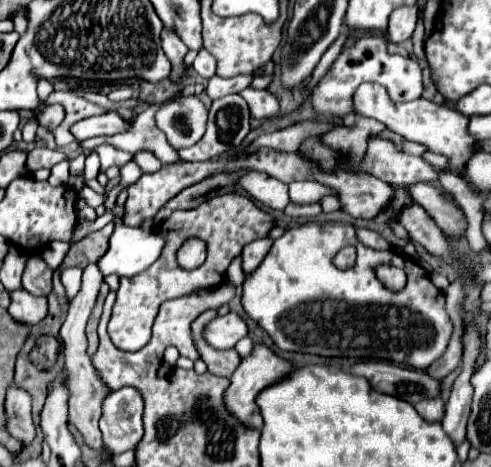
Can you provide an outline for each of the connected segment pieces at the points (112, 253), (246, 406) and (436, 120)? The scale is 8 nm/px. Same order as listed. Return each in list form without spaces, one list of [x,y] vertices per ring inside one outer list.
[[[114,220],[115,232],[109,238],[109,250],[97,260],[101,274],[131,278],[147,270],[161,254],[163,238],[151,230],[123,226],[121,220]]]
[[[255,344],[251,354],[245,356],[239,364],[239,368],[235,370],[235,374],[231,376],[231,386],[227,388],[227,394],[225,394],[225,404],[227,404],[227,410],[231,410],[231,414],[247,424],[247,426],[253,426],[253,428],[261,428],[263,426],[263,418],[261,418],[261,412],[259,412],[259,406],[255,404],[255,398],[263,392],[263,388],[269,388],[271,384],[277,384],[281,382],[283,378],[287,378],[291,372],[295,370],[293,364],[289,364],[287,360],[279,358],[275,352],[271,352],[265,344]]]
[[[361,84],[353,96],[353,104],[355,104],[355,114],[359,116],[367,116],[367,118],[375,118],[383,124],[387,124],[389,130],[401,134],[405,140],[417,142],[421,146],[425,146],[429,152],[441,154],[447,158],[447,170],[451,170],[457,176],[463,176],[463,162],[459,160],[459,150],[473,150],[475,140],[471,138],[467,126],[469,126],[469,118],[451,110],[449,106],[439,106],[433,104],[425,98],[417,98],[411,102],[391,102],[387,96],[387,90],[379,84]]]

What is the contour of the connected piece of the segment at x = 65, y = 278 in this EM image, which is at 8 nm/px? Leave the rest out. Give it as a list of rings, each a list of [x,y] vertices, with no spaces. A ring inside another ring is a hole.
[[[65,268],[65,270],[61,270],[61,282],[65,286],[65,296],[67,296],[69,302],[75,298],[77,290],[81,288],[81,272],[83,270],[79,270],[79,268]]]

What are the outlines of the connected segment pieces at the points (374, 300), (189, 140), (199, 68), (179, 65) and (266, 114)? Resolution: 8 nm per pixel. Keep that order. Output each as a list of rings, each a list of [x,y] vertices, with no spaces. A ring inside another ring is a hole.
[[[325,222],[325,224],[303,224],[303,226],[295,226],[295,228],[289,228],[285,230],[285,234],[281,238],[277,238],[271,246],[271,250],[267,252],[267,258],[259,264],[259,268],[249,276],[245,278],[243,282],[243,308],[245,312],[273,338],[273,342],[281,348],[281,350],[291,350],[291,352],[305,352],[305,354],[317,354],[317,356],[355,356],[355,358],[379,358],[379,360],[391,360],[391,362],[397,362],[397,364],[405,364],[409,368],[415,368],[415,370],[425,370],[427,366],[431,366],[437,358],[441,358],[449,346],[449,340],[451,340],[451,334],[453,334],[453,322],[445,310],[445,294],[435,288],[435,284],[429,280],[429,274],[427,274],[427,280],[425,280],[425,270],[409,260],[407,256],[395,252],[395,250],[387,250],[387,252],[379,252],[379,250],[373,250],[373,248],[367,248],[363,246],[359,240],[357,240],[357,234],[355,234],[355,228],[351,224],[333,224],[333,222]],[[345,246],[353,246],[357,250],[357,260],[355,260],[355,266],[349,268],[349,270],[337,270],[331,260],[333,256],[345,248]],[[381,262],[399,262],[399,268],[403,268],[407,272],[407,286],[397,292],[397,294],[391,294],[373,274],[373,268]]]
[[[175,94],[161,102],[155,114],[157,128],[167,134],[173,148],[189,148],[205,134],[207,108],[195,96]]]
[[[201,50],[198,52],[195,58],[195,72],[203,78],[211,78],[215,76],[215,58],[207,52],[207,50]]]
[[[163,26],[163,34],[161,34],[161,44],[163,44],[163,52],[165,56],[171,60],[171,78],[175,82],[181,82],[181,78],[185,76],[185,66],[183,66],[183,56],[187,54],[187,46],[181,42],[179,34],[175,34],[175,30]]]
[[[245,88],[241,92],[241,96],[245,98],[245,102],[249,104],[251,116],[257,120],[263,118],[281,118],[281,110],[279,110],[279,102],[277,98],[267,92],[267,90],[253,90],[253,88]]]

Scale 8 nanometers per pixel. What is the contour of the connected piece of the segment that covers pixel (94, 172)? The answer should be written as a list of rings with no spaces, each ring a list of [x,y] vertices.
[[[92,151],[86,157],[85,160],[85,171],[89,171],[89,175],[84,175],[85,180],[91,180],[97,178],[100,168],[100,159],[96,152]]]

